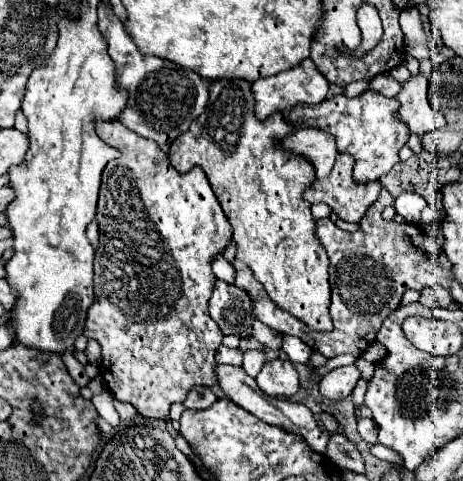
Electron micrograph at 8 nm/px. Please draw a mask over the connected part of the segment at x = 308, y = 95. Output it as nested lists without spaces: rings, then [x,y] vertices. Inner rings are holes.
[[[305,59],[301,65],[297,65],[289,71],[255,81],[251,85],[251,89],[253,89],[253,97],[255,97],[255,115],[259,117],[259,121],[265,121],[275,111],[281,111],[281,113],[291,111],[293,107],[297,107],[297,103],[301,103],[301,105],[321,103],[327,97],[327,79],[315,69],[315,63]]]

